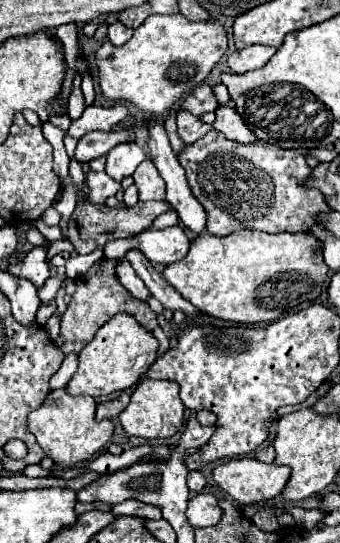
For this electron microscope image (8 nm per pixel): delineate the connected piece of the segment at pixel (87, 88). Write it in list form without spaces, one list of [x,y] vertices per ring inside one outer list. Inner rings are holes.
[[[88,73],[82,75],[82,93],[84,93],[84,105],[90,107],[94,101],[94,85],[92,85],[92,77]]]

